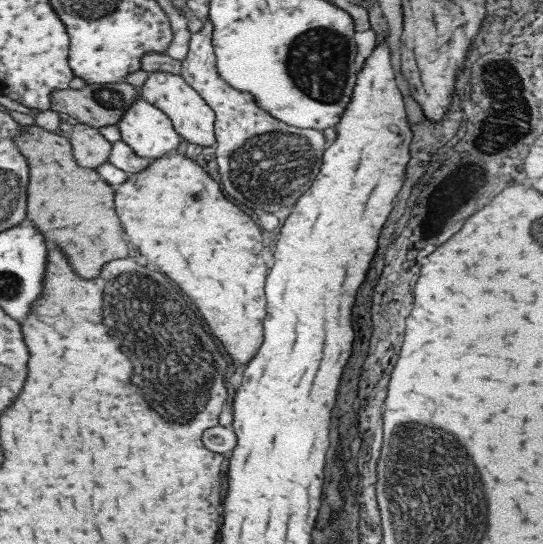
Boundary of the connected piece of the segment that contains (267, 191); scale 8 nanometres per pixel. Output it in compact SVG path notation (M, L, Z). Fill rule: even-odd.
M204 19L202 27L191 34L187 54L181 62L182 79L206 102L214 113L213 132L216 149L214 155L221 189L230 197L234 197L242 207L250 209L254 214L262 214L278 210L281 206L292 205L309 188L311 180L319 172L321 155L326 147L322 132L318 130L301 130L290 127L272 119L268 113L260 111L255 99L250 94L230 87L218 74L215 68L215 55L211 44L212 24Z

